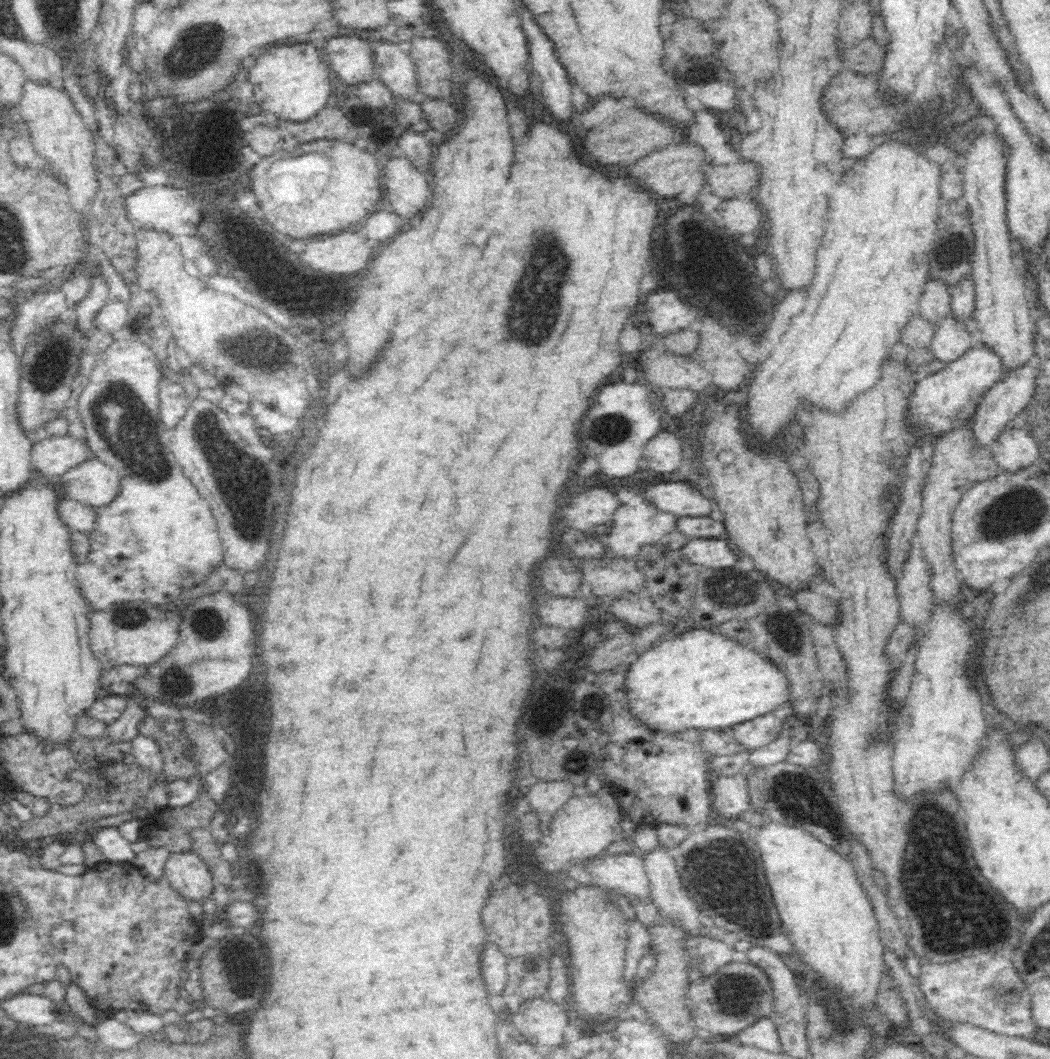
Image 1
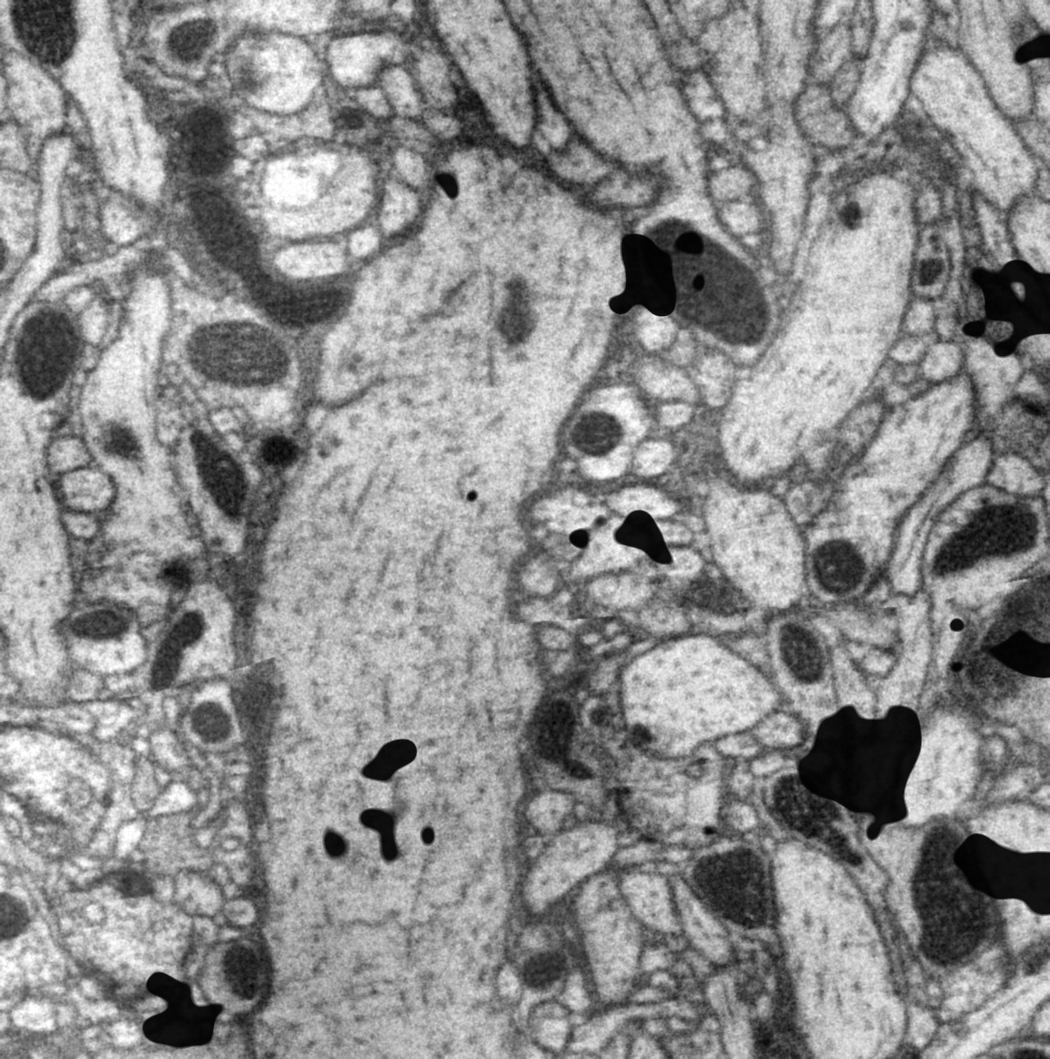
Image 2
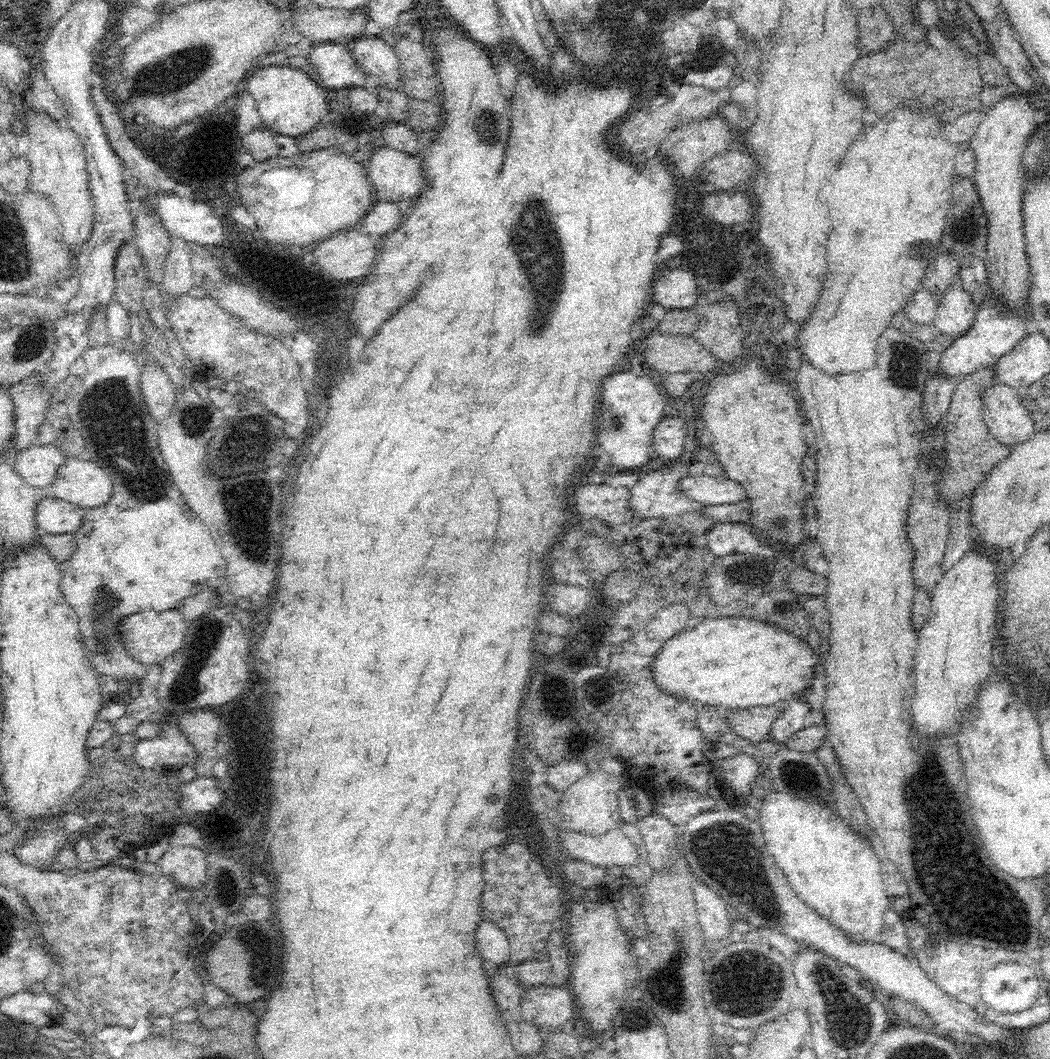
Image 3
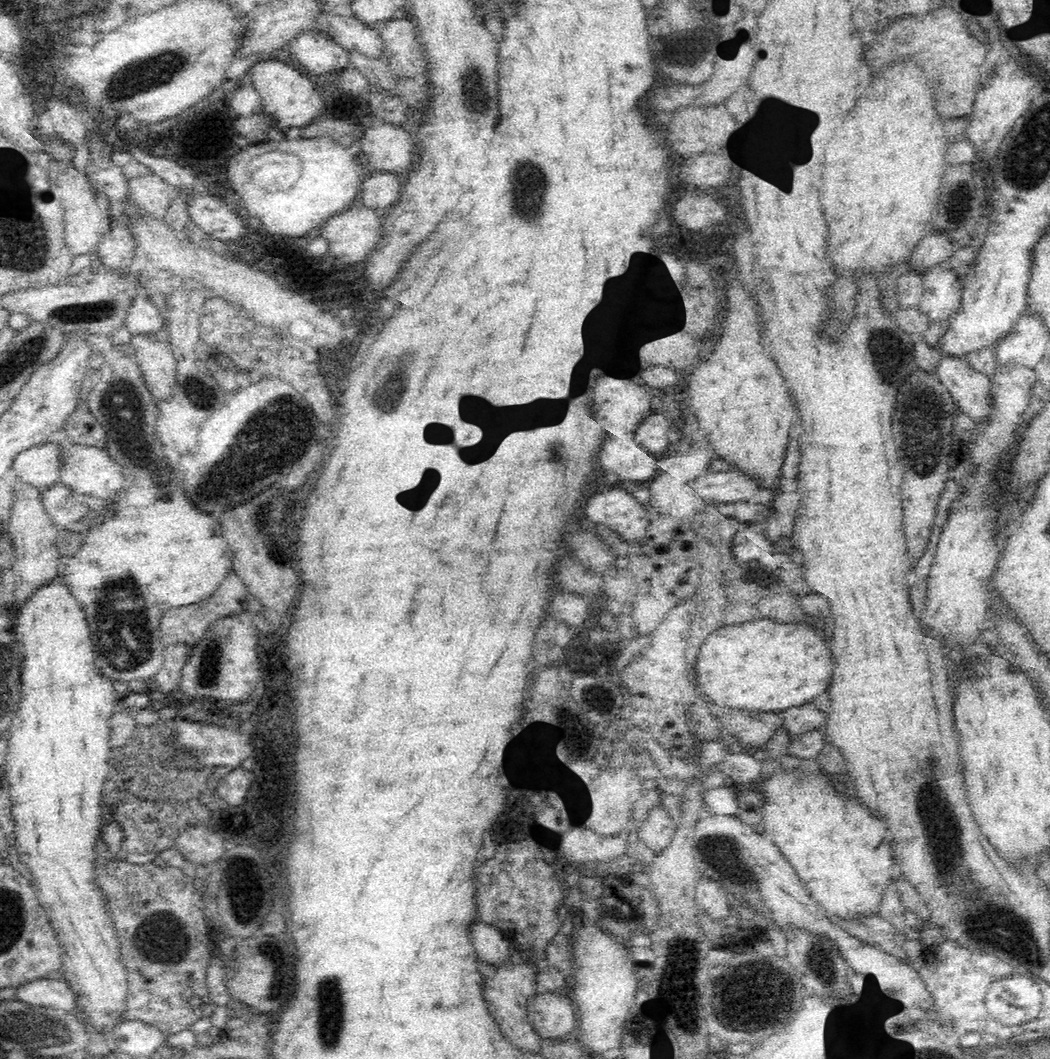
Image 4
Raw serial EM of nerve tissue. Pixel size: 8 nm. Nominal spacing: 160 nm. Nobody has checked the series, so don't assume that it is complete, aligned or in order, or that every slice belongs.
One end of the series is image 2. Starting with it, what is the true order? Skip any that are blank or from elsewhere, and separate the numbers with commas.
2, 1, 3, 4

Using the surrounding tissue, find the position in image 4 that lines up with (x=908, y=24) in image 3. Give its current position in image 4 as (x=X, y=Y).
(x=894, y=27)

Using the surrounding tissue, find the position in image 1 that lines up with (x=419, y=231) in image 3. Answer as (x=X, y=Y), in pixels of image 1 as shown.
(x=424, y=223)

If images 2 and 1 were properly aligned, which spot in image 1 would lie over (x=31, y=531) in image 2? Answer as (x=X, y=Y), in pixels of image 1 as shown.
(x=42, y=529)

